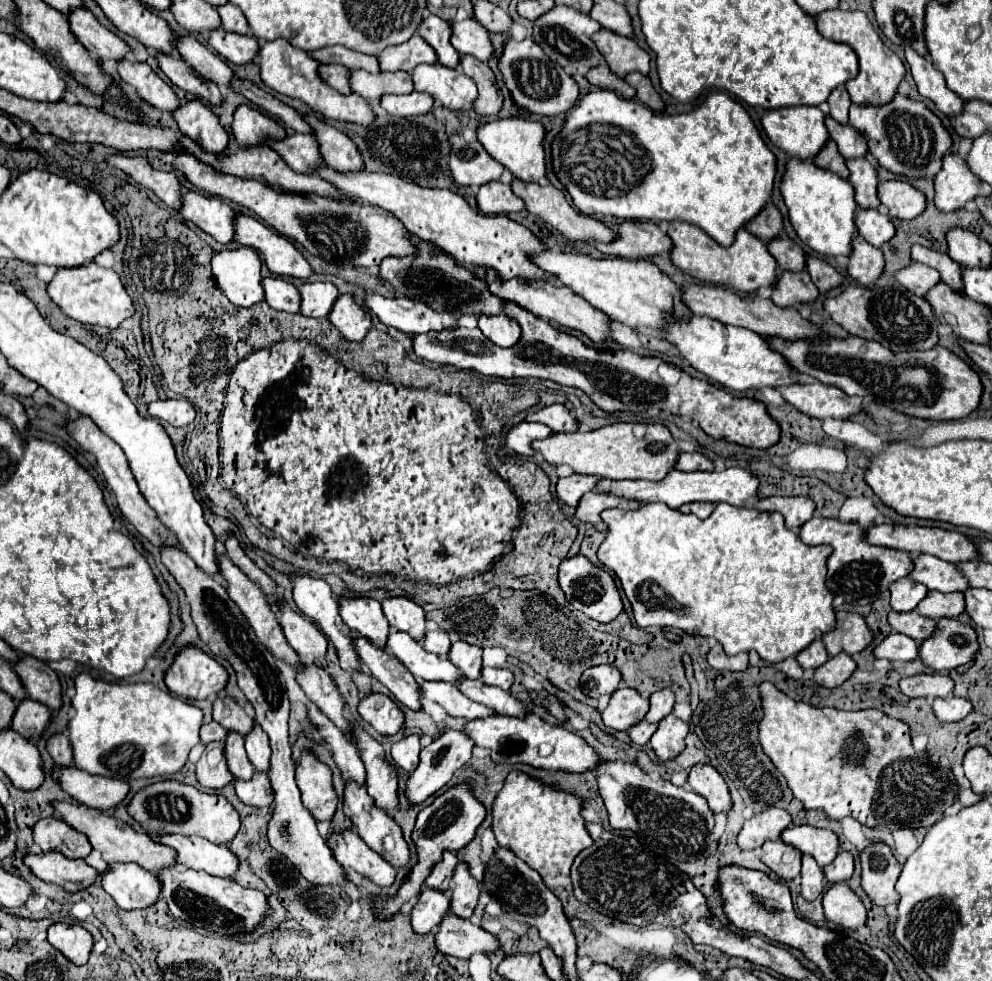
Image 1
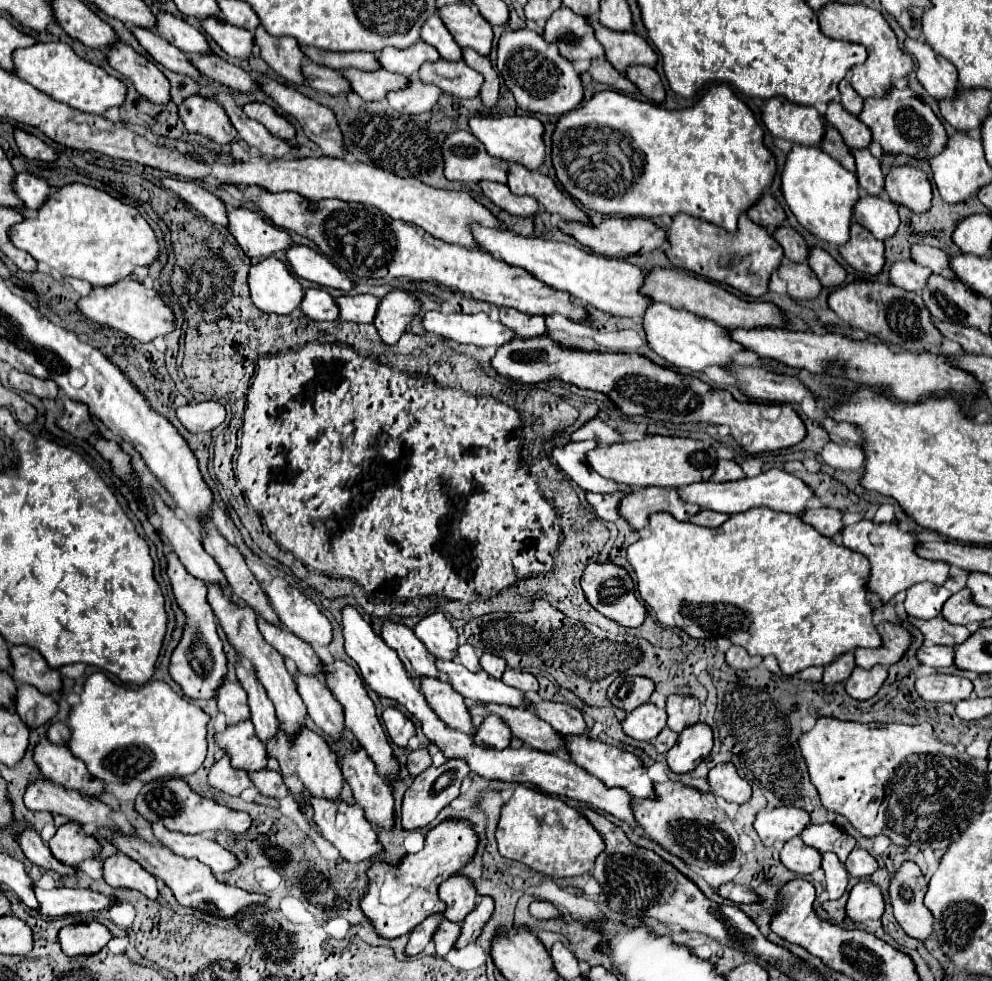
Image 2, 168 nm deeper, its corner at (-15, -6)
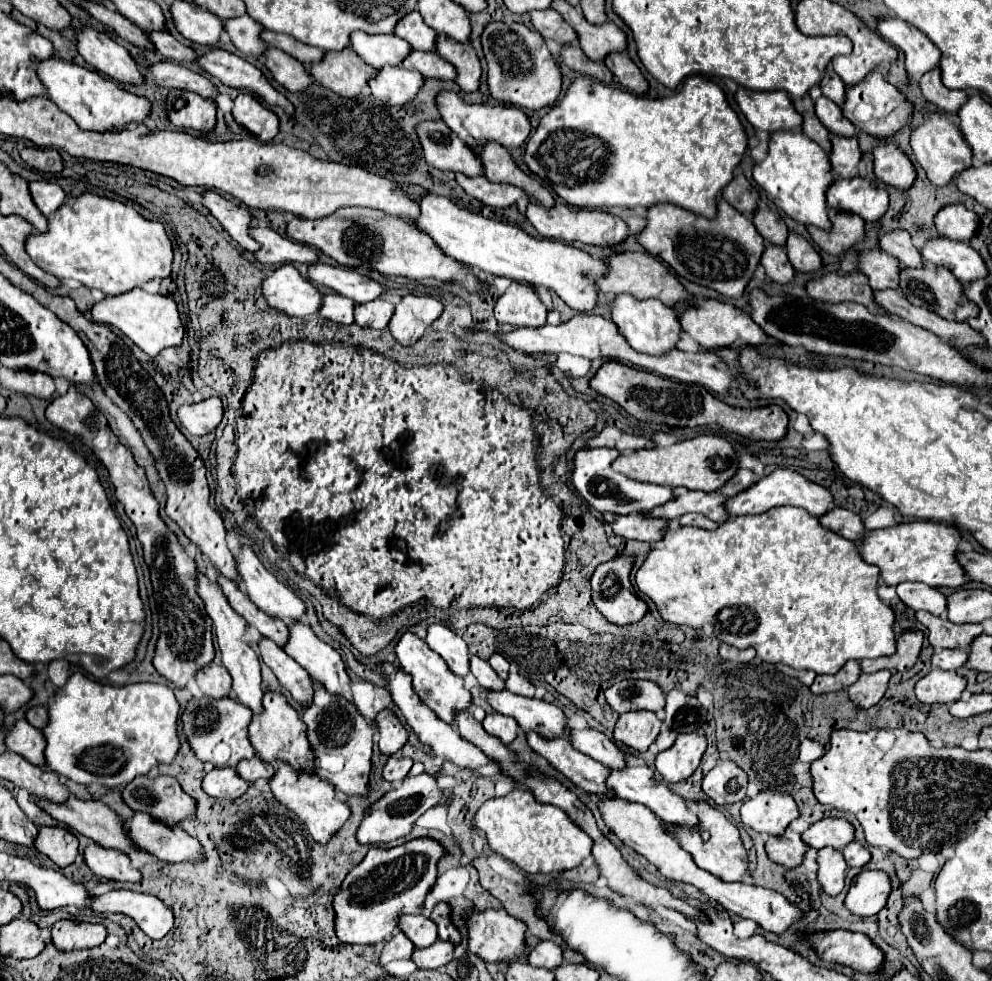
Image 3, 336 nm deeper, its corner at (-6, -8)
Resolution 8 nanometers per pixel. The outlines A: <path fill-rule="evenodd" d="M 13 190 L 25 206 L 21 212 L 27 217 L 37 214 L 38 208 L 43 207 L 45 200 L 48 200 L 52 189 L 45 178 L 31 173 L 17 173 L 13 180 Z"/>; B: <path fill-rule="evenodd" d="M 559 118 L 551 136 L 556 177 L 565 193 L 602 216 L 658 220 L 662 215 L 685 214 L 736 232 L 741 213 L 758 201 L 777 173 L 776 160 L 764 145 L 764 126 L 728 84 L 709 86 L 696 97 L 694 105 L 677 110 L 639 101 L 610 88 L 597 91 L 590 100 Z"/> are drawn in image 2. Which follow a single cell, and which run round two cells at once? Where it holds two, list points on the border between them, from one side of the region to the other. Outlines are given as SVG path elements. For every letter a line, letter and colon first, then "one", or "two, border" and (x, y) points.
A: one
B: one

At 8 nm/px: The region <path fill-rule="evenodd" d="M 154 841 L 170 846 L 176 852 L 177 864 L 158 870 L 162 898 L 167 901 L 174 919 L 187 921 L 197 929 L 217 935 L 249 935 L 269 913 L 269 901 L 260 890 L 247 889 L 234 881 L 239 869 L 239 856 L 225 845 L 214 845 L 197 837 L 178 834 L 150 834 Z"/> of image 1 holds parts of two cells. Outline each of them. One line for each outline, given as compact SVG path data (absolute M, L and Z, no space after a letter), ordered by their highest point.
M167 833L150 836L154 841L170 846L176 852L177 864L185 868L227 879L233 879L239 869L239 856L234 855L225 845L214 845L197 836Z
M180 864L160 869L156 875L161 882L162 898L167 901L174 919L187 921L197 929L217 935L249 935L269 913L269 901L262 891L242 887L234 879L216 877Z

